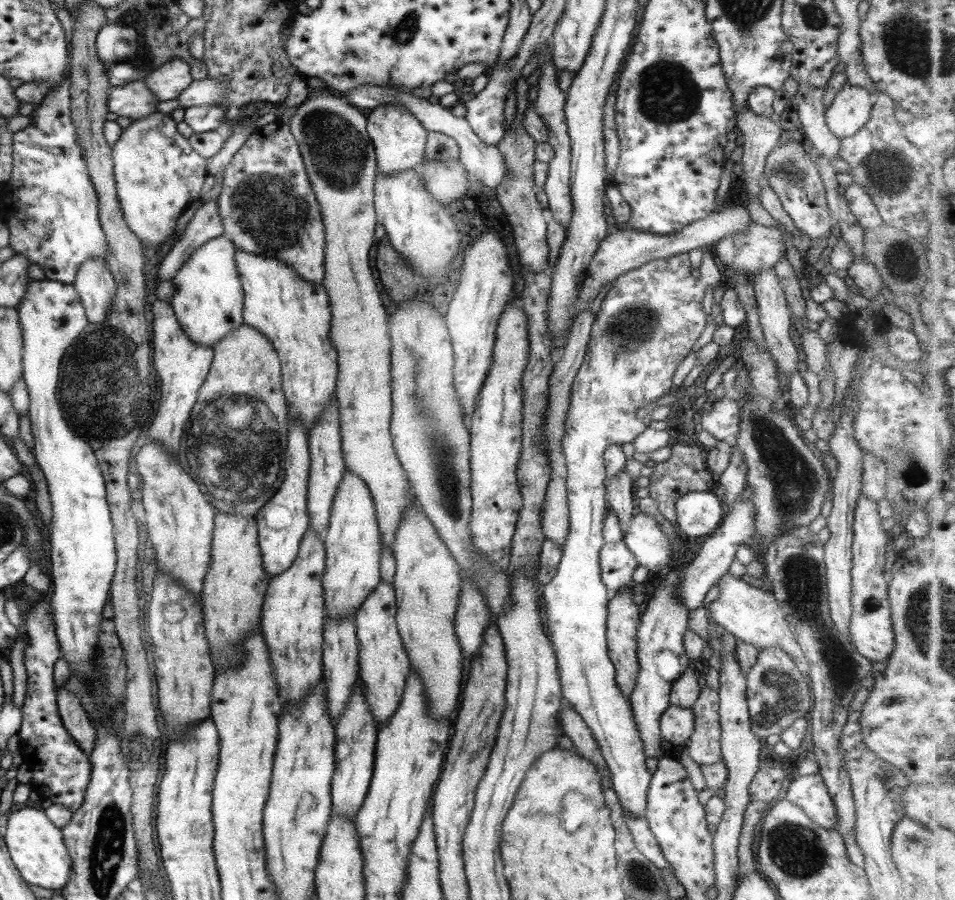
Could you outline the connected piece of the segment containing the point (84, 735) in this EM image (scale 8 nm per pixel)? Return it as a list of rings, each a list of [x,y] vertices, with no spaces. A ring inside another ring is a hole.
[[[66,681],[57,690],[57,707],[64,728],[70,736],[78,743],[78,748],[86,754],[88,760],[94,752],[96,742],[96,731],[91,720],[80,702],[77,694],[68,690]]]

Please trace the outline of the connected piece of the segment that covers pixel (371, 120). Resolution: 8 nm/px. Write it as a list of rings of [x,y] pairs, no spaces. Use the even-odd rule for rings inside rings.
[[[391,102],[371,110],[367,117],[367,131],[375,150],[379,174],[396,174],[421,166],[425,160],[427,130],[409,110],[397,102]]]

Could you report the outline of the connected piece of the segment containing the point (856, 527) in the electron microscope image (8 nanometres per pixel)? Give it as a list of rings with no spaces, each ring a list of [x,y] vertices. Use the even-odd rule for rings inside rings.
[[[860,493],[853,522],[853,567],[851,568],[851,605],[853,608],[850,634],[856,650],[869,662],[884,661],[894,650],[895,634],[891,619],[891,606],[888,600],[888,580],[884,578],[886,564],[886,544],[890,533],[882,527],[878,515],[877,502],[864,493]]]

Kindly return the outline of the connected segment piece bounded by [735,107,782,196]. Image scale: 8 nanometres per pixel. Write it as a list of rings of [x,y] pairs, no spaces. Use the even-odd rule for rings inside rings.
[[[749,107],[738,111],[735,119],[739,128],[739,144],[744,148],[740,163],[744,167],[746,192],[758,196],[765,180],[763,172],[767,156],[777,146],[782,129],[779,123],[770,117],[757,115]]]

